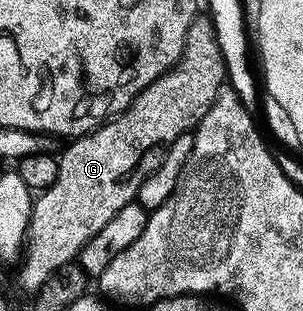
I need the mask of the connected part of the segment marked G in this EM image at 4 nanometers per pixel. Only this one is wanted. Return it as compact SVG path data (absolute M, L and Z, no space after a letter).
M197 16L196 22L190 27L190 35L186 35L186 47L180 62L163 73L145 93L138 94L126 112L111 118L93 133L75 138L69 144L72 146L64 154L59 154L58 183L43 190L32 206L32 222L29 224L26 248L19 266L20 285L28 295L34 295L46 287L46 279L54 276L59 269L73 264L86 243L90 243L90 239L94 239L94 235L98 235L98 231L102 231L102 227L106 227L106 223L110 223L118 211L127 205L137 204L146 179L150 179L162 167L174 143L178 143L182 135L192 133L202 123L202 119L210 115L210 107L214 107L228 80L228 67L222 47L219 46L216 28L207 16Z

